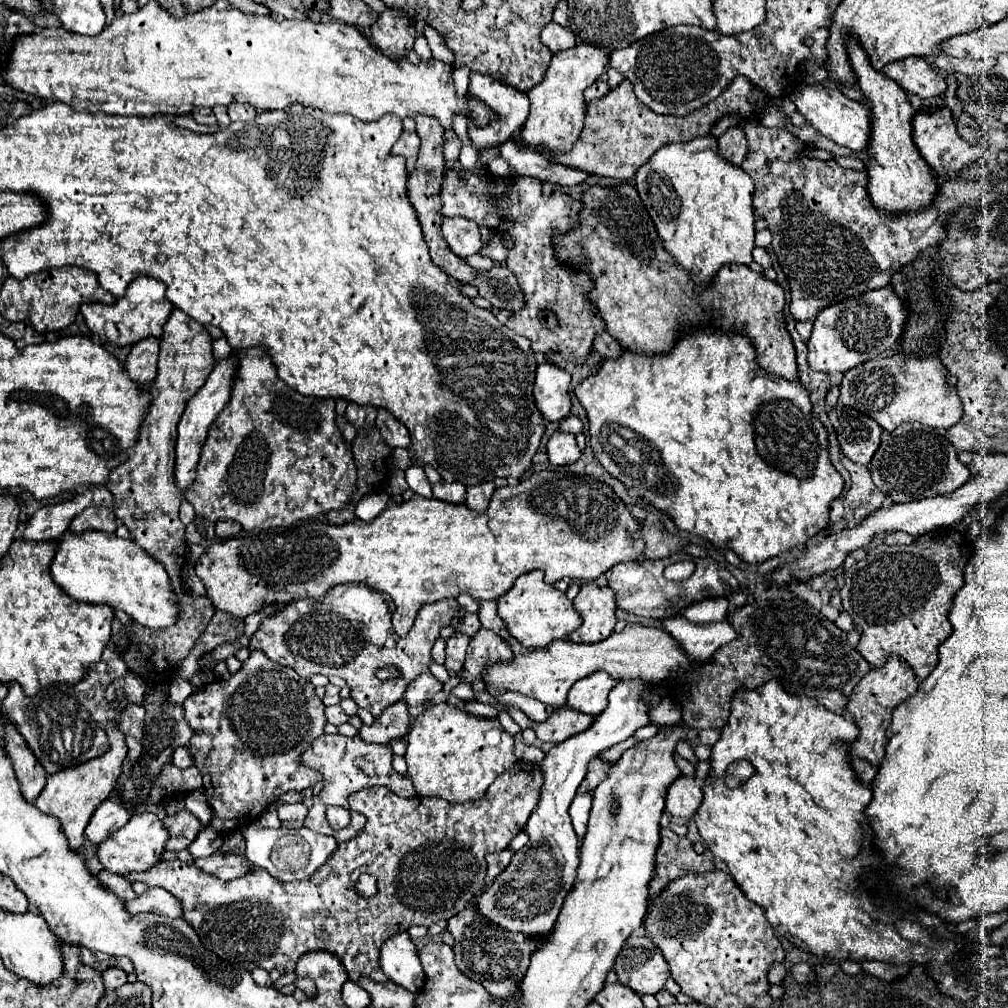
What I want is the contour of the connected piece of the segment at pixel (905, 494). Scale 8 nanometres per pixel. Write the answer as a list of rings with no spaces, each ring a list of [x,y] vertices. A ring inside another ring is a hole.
[[[903,423],[889,433],[875,451],[869,471],[879,491],[889,495],[895,503],[947,495],[969,481],[969,469],[957,459],[957,451],[945,433],[923,423]]]

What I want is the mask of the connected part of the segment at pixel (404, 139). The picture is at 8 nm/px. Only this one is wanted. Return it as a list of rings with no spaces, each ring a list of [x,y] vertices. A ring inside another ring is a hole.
[[[403,131],[399,141],[393,145],[391,153],[393,155],[403,155],[407,159],[407,171],[413,171],[415,169],[415,159],[419,155],[419,145],[421,145],[421,141],[419,141],[419,135],[415,131],[411,131],[411,133]]]

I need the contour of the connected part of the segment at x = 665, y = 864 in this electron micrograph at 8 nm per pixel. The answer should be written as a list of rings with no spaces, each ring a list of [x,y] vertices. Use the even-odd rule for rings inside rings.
[[[661,829],[661,843],[655,853],[655,875],[649,883],[651,899],[655,899],[669,881],[687,871],[713,871],[713,857],[697,855],[687,837],[675,835],[671,829]]]

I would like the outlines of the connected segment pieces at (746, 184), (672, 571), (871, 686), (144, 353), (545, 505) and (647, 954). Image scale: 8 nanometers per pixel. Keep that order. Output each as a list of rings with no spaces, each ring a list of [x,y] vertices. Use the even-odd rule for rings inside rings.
[[[713,135],[661,147],[643,167],[639,167],[635,175],[635,187],[649,215],[653,217],[665,249],[691,273],[697,283],[707,283],[725,263],[749,265],[753,261],[753,181],[741,167],[735,167],[731,161],[723,159],[723,155],[719,157],[719,143]]]
[[[681,561],[681,563],[673,563],[664,570],[664,577],[667,580],[683,581],[686,580],[691,573],[685,569],[695,569],[695,563],[691,561]]]
[[[889,655],[887,663],[879,669],[871,669],[853,689],[849,703],[847,703],[847,711],[853,715],[855,725],[859,729],[859,735],[855,741],[847,743],[847,753],[851,757],[859,757],[859,759],[867,759],[869,763],[879,765],[883,755],[885,755],[885,745],[887,745],[887,737],[885,731],[891,723],[891,711],[903,703],[905,699],[909,699],[911,695],[917,693],[917,679],[913,669],[903,663],[903,659],[899,655]]]
[[[147,337],[135,343],[125,363],[129,377],[139,385],[151,383],[157,375],[158,355],[159,337]]]
[[[539,471],[517,485],[499,487],[483,513],[467,509],[465,503],[455,505],[415,495],[403,505],[387,507],[371,523],[361,519],[347,525],[327,525],[319,521],[295,523],[291,527],[261,531],[259,535],[213,543],[197,561],[195,573],[203,581],[213,607],[241,619],[261,611],[269,603],[285,605],[305,597],[319,599],[339,583],[363,583],[393,599],[397,607],[393,629],[399,637],[405,637],[419,607],[425,603],[459,597],[461,593],[475,599],[497,601],[509,587],[513,587],[521,573],[533,569],[543,569],[547,583],[555,583],[563,577],[593,581],[617,563],[637,561],[643,557],[639,527],[641,523],[609,485],[587,475]]]
[[[631,935],[623,943],[621,953],[615,959],[615,973],[619,983],[631,987],[637,995],[661,991],[669,979],[669,965],[661,951],[645,935]]]

